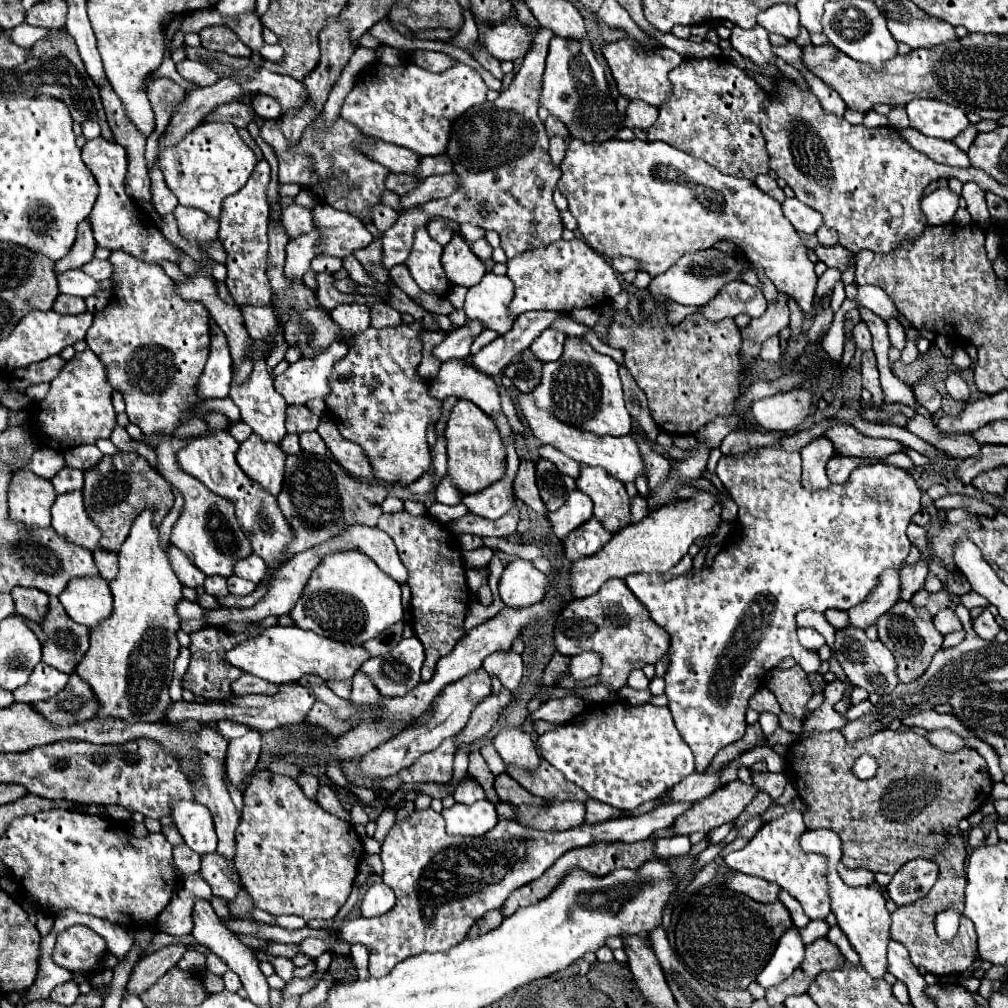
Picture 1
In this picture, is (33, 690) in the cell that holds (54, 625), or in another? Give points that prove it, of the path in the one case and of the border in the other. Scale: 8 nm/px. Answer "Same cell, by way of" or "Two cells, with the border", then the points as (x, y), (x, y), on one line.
Two cells, with the border (41, 662), (54, 667), (54, 669), (58, 669), (58, 671), (63, 671), (69, 676)

